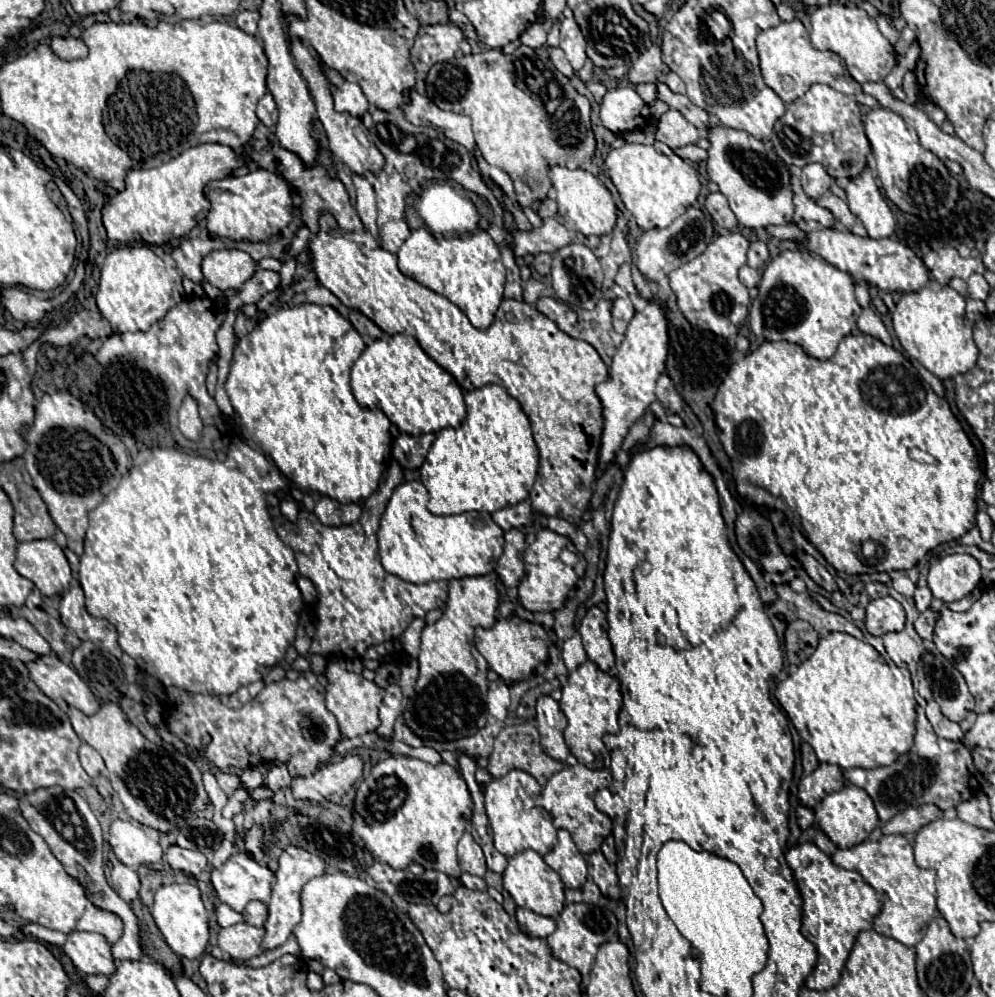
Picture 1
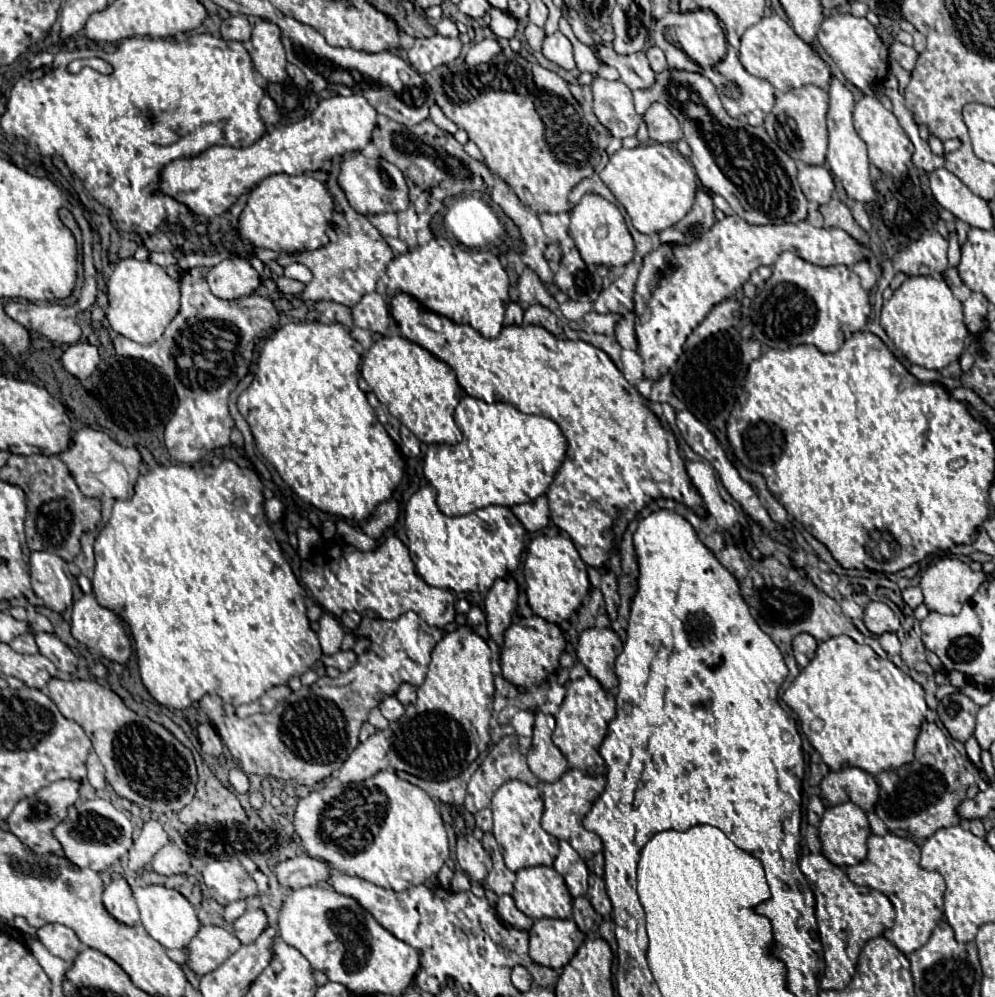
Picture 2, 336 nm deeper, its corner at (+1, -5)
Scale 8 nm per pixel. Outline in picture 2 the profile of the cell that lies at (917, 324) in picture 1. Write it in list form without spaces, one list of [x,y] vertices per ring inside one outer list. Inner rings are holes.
[[[913,276],[913,278],[907,278],[893,292],[891,300],[887,304],[883,304],[881,326],[887,332],[887,336],[895,342],[897,350],[901,350],[913,364],[923,366],[927,370],[943,370],[951,362],[957,362],[963,348],[965,348],[965,338],[969,336],[969,330],[963,322],[963,304],[953,296],[951,288],[939,276]]]

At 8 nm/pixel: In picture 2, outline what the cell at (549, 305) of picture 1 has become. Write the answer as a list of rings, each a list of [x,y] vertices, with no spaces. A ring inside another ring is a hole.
[[[533,304],[533,306],[529,306],[529,308],[525,310],[525,324],[543,326],[543,328],[547,328],[553,336],[557,336],[557,338],[563,336],[563,328],[561,328],[557,316],[555,316],[551,310],[547,310],[545,306],[541,306],[541,304]]]

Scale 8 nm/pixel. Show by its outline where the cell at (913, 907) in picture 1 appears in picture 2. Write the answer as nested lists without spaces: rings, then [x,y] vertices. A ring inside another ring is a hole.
[[[891,832],[885,836],[871,836],[867,840],[867,848],[867,858],[857,866],[849,866],[847,876],[851,882],[879,890],[891,900],[897,918],[893,928],[886,930],[883,936],[903,954],[909,955],[929,940],[933,928],[943,918],[945,880],[939,872],[929,872],[919,866],[919,846],[909,838],[901,838]]]

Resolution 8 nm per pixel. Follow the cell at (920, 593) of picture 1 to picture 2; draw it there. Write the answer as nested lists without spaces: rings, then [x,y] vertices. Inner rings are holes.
[[[909,586],[903,590],[903,600],[909,608],[917,608],[919,604],[923,604],[923,592],[921,588],[915,588],[915,586]]]

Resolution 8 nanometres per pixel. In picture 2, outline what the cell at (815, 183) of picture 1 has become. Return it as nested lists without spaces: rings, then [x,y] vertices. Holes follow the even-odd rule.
[[[803,166],[799,170],[799,186],[809,202],[827,204],[835,190],[833,178],[825,166]]]

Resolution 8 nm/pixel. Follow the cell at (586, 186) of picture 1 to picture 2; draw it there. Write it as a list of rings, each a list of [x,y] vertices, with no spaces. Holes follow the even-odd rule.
[[[585,194],[573,208],[571,208],[571,224],[569,232],[581,252],[581,258],[589,264],[607,264],[607,266],[625,266],[631,262],[635,244],[627,230],[625,218],[613,202],[607,202],[599,194]]]

